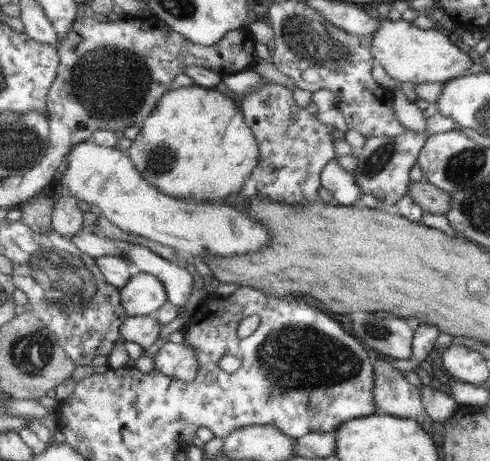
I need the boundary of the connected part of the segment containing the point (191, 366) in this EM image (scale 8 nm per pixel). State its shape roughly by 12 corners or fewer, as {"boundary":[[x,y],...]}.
{"boundary":[[185,343],[157,350],[156,374],[193,380],[199,364]]}

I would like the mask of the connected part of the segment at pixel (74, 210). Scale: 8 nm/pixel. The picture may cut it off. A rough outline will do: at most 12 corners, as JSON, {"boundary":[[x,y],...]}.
{"boundary":[[66,191],[54,205],[52,228],[73,238],[83,229],[79,198]]}

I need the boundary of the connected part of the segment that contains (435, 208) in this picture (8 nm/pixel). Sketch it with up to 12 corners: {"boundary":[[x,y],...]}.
{"boundary":[[426,180],[411,181],[407,195],[423,213],[445,214],[449,193]]}

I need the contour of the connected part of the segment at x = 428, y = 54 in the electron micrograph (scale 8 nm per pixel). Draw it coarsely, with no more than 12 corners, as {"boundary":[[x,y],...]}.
{"boundary":[[381,18],[372,56],[400,84],[469,74],[442,29]]}

